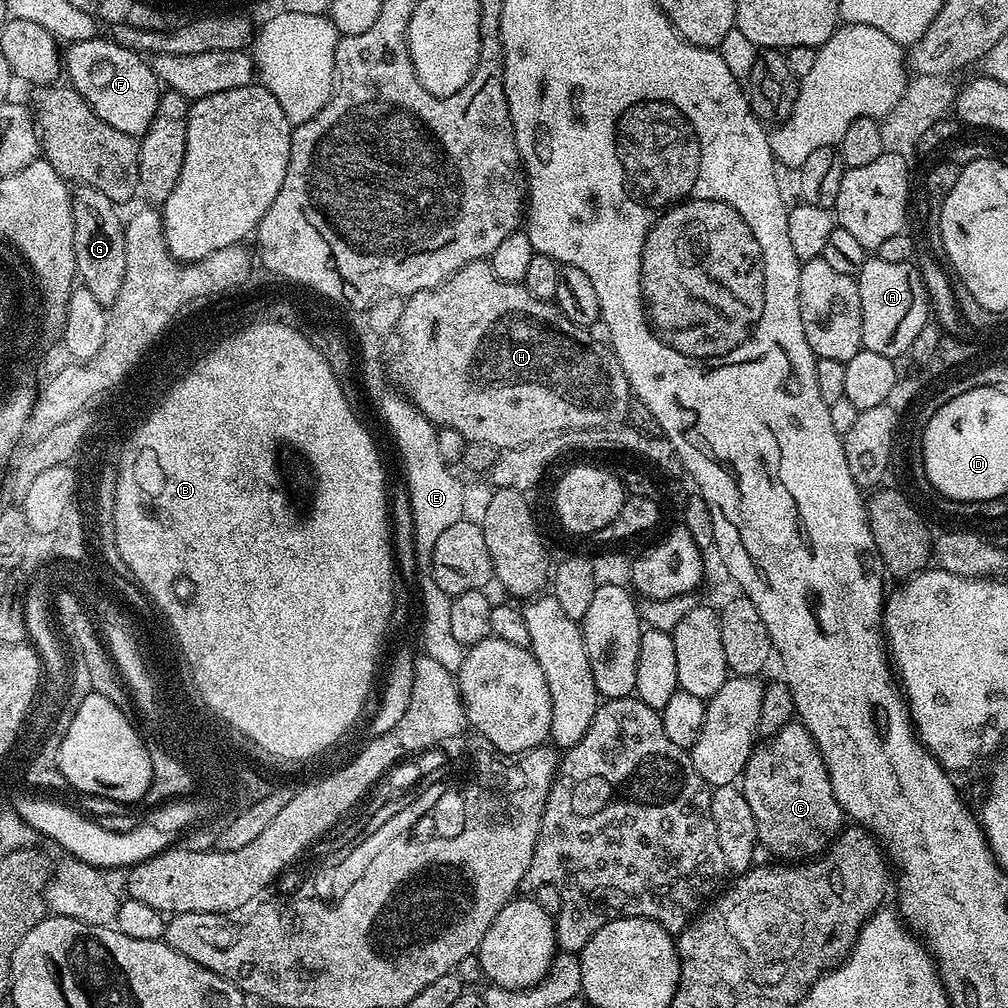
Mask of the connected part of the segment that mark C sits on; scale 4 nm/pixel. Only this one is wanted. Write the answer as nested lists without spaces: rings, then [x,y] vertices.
[[[799,722],[782,726],[763,743],[753,747],[752,756],[748,759],[742,777],[742,791],[746,802],[750,802],[751,813],[754,814],[757,841],[763,847],[765,844],[781,861],[811,861],[821,852],[827,852],[828,845],[840,835],[846,824],[842,806],[838,798],[834,798],[834,786],[830,786],[826,762],[812,735]]]

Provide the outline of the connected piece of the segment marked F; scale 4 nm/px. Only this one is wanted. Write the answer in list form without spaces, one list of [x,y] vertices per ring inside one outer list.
[[[111,38],[69,43],[62,56],[62,68],[67,83],[80,93],[94,114],[122,134],[142,137],[148,133],[150,122],[158,110],[162,85],[151,70],[149,61],[131,48],[123,48]]]

